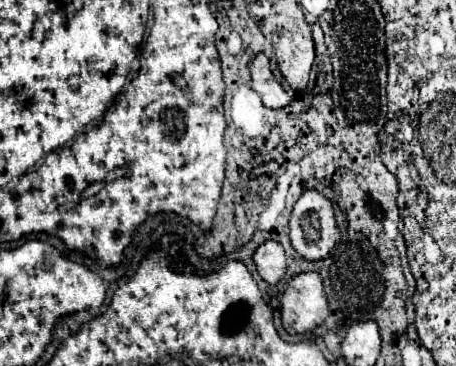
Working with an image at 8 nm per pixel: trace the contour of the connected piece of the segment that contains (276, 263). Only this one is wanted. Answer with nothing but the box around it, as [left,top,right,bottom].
[253,240,285,284]

